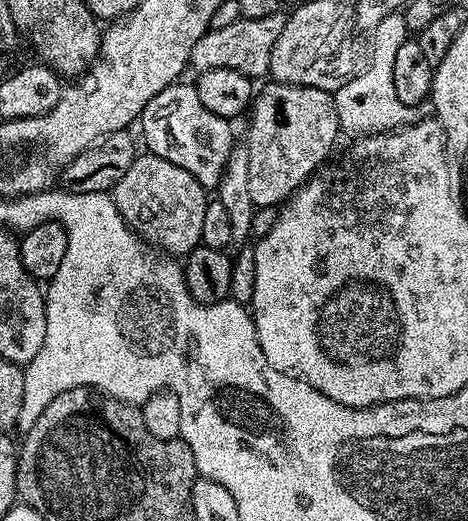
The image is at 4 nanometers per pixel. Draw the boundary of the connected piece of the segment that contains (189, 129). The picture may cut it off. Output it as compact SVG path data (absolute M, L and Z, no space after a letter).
M174 83L155 96L144 107L138 127L144 131L144 144L148 147L145 149L151 155L166 158L166 162L174 162L174 166L182 166L186 174L194 174L204 189L216 190L219 189L226 162L234 147L233 125L218 118L218 114L210 114L210 110L206 110L206 106L202 106L202 101L198 99L195 86L184 83Z

